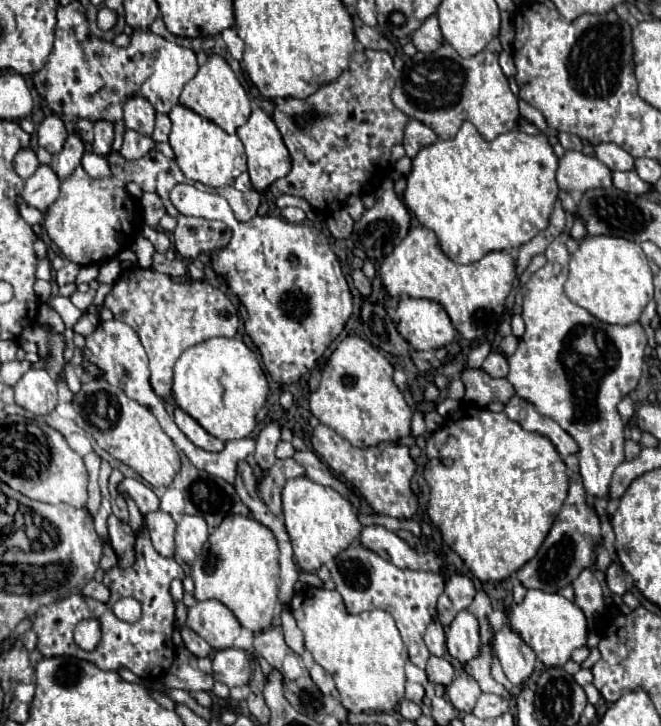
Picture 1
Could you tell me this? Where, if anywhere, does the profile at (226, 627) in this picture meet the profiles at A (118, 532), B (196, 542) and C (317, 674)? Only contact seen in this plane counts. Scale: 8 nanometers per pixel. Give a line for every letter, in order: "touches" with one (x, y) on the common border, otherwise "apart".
A: apart
B: apart
C: apart

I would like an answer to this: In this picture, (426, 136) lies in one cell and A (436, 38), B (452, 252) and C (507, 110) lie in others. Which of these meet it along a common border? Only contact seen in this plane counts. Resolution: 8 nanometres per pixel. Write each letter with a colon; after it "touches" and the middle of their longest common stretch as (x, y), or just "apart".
A: apart
B: touches (425, 146)
C: touches (426, 126)

